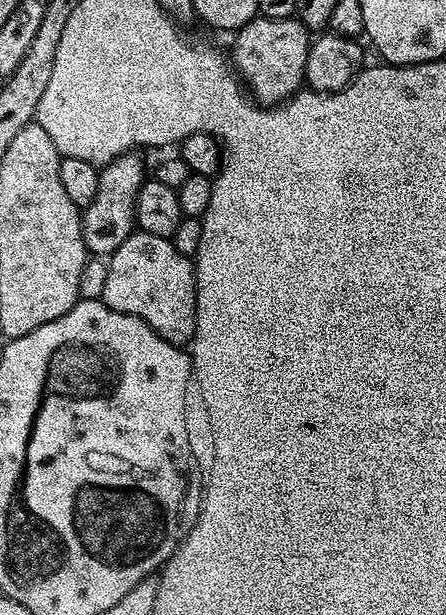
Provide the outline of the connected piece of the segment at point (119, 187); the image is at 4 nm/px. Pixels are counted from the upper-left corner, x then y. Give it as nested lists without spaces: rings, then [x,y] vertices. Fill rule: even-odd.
[[[139,154],[118,156],[113,162],[102,165],[97,182],[97,194],[93,194],[93,202],[82,211],[83,237],[88,253],[95,258],[109,258],[129,238],[135,223],[135,203],[141,190],[145,173],[143,160]]]

